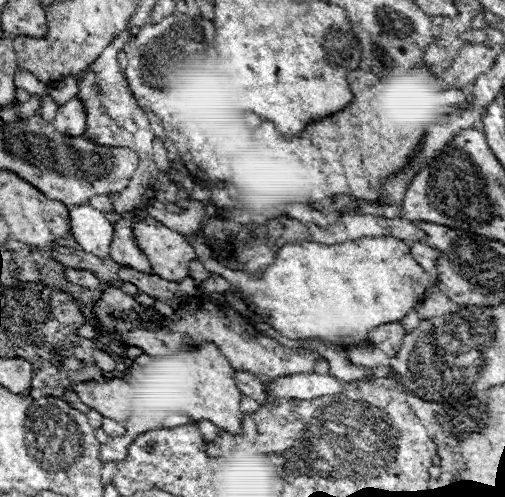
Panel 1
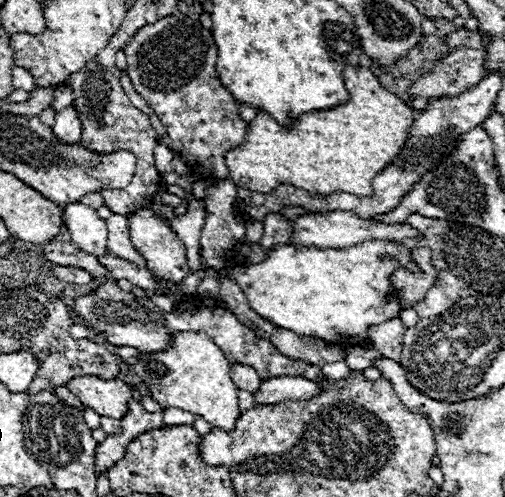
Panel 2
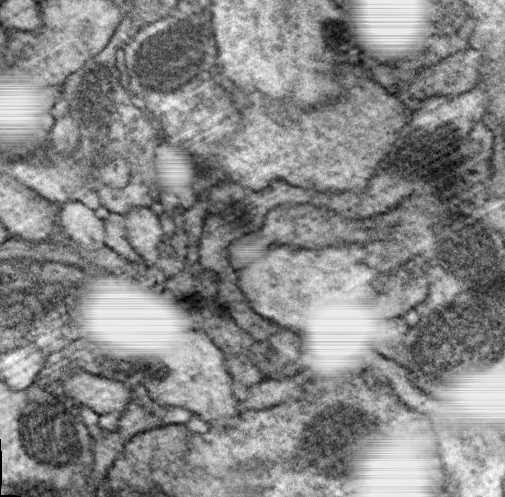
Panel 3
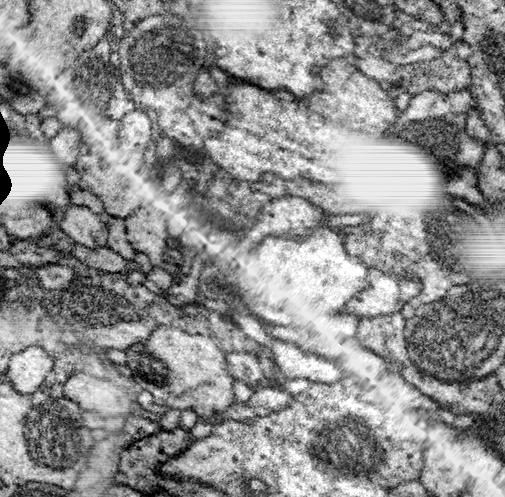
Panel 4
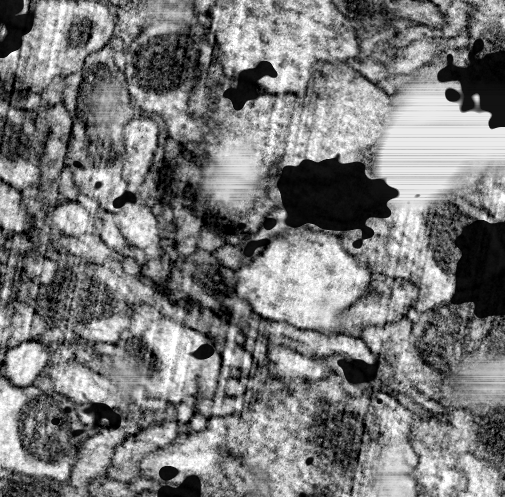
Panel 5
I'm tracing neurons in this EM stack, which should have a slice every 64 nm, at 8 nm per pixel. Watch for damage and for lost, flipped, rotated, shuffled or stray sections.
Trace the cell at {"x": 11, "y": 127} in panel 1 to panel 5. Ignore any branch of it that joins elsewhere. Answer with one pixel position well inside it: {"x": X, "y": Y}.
{"x": 0, "y": 140}

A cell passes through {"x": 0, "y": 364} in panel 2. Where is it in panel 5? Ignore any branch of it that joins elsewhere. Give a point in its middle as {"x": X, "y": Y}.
{"x": 25, "y": 362}

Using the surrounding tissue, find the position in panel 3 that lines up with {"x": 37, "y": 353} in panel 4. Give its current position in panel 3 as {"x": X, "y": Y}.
{"x": 31, "y": 348}

